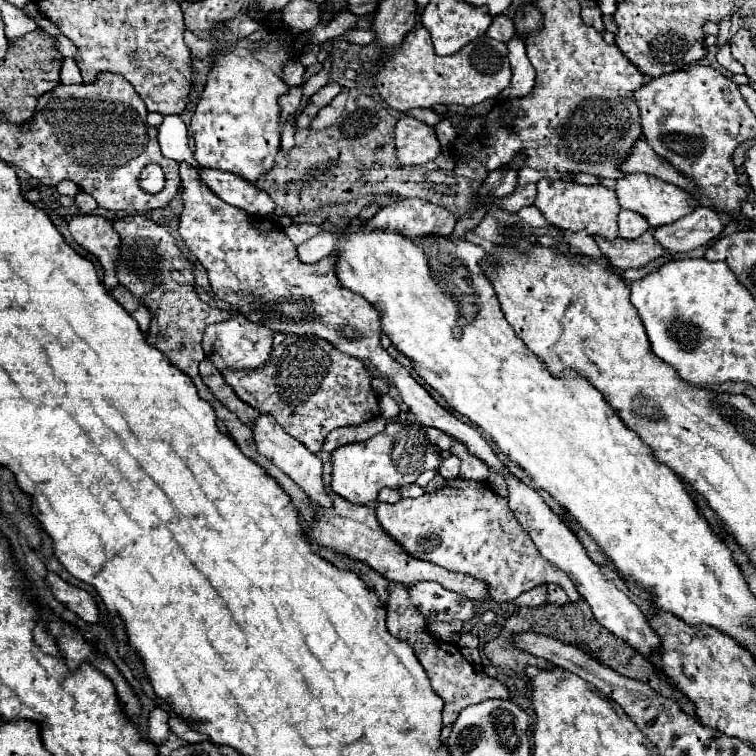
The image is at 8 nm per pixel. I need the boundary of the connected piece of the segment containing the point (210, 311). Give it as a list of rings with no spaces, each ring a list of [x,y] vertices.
[[[129,215],[129,217],[113,221],[113,229],[121,237],[121,251],[119,251],[119,259],[117,259],[117,279],[119,279],[119,285],[129,289],[151,313],[151,325],[149,325],[149,331],[147,331],[147,343],[153,345],[155,349],[159,349],[177,369],[181,369],[185,375],[189,375],[193,379],[199,395],[207,403],[211,403],[211,407],[215,409],[217,421],[225,423],[229,435],[235,439],[235,443],[239,445],[243,455],[253,459],[273,479],[277,479],[277,483],[291,497],[293,505],[299,509],[299,513],[305,517],[305,521],[311,521],[313,509],[311,509],[309,497],[289,477],[285,477],[281,473],[281,469],[277,469],[273,463],[269,463],[265,457],[261,457],[257,453],[251,429],[245,423],[241,423],[235,413],[231,413],[225,405],[221,405],[217,401],[217,397],[209,391],[209,387],[199,377],[197,367],[205,359],[205,353],[201,349],[203,331],[205,331],[205,327],[209,327],[213,323],[227,321],[231,317],[231,313],[229,311],[221,311],[217,307],[209,307],[207,303],[203,303],[199,299],[199,295],[195,291],[195,283],[193,283],[195,281],[193,279],[193,265],[179,251],[179,247],[175,245],[175,239],[169,235],[169,231],[163,225],[151,221],[149,217]]]

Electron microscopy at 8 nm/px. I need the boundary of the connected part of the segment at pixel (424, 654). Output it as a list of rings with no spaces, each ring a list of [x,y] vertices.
[[[391,583],[391,587],[389,587],[387,629],[393,633],[393,637],[399,637],[399,639],[405,637],[405,641],[413,647],[419,663],[427,671],[427,677],[431,681],[433,691],[445,701],[443,729],[441,729],[441,737],[439,737],[441,741],[445,741],[449,737],[449,731],[451,731],[459,711],[465,709],[467,705],[481,703],[485,699],[507,699],[509,697],[507,689],[497,679],[475,671],[475,667],[461,655],[461,651],[459,651],[459,647],[455,643],[443,643],[441,639],[435,639],[435,637],[429,635],[429,631],[425,629],[425,621],[423,621],[421,613],[417,613],[417,609],[413,609],[413,605],[409,603],[405,585]]]

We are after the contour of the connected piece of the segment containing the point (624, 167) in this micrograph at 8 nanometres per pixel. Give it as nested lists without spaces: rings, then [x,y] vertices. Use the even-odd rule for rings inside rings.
[[[637,139],[633,143],[633,149],[623,159],[623,163],[619,165],[619,171],[623,175],[627,175],[627,173],[649,173],[649,175],[665,179],[665,181],[697,195],[695,185],[689,179],[685,179],[681,173],[677,173],[665,159],[661,159],[657,153],[653,153],[653,149],[649,149],[645,139]]]

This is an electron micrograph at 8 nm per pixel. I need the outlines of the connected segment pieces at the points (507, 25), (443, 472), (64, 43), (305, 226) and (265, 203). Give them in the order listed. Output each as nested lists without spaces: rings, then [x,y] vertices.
[[[497,15],[497,17],[493,17],[493,23],[491,23],[489,29],[487,29],[487,35],[489,35],[489,37],[499,39],[499,41],[503,41],[503,43],[511,41],[513,33],[515,33],[513,21],[511,21],[511,17],[507,17],[507,15]]]
[[[451,455],[451,457],[443,458],[441,462],[441,467],[439,468],[439,474],[445,479],[453,479],[458,477],[458,472],[460,470],[461,460],[456,455]]]
[[[57,35],[57,37],[55,37],[55,45],[57,45],[57,49],[59,49],[65,57],[75,57],[75,55],[77,55],[77,47],[73,45],[73,41],[65,39],[63,35]]]
[[[293,223],[293,225],[285,227],[285,233],[289,235],[289,239],[291,239],[295,245],[305,243],[307,239],[315,237],[319,231],[321,231],[321,227],[319,227],[319,225],[311,225],[311,223]]]
[[[199,167],[197,171],[199,171],[201,183],[205,183],[225,203],[245,209],[247,213],[259,215],[259,217],[267,217],[275,213],[277,205],[271,201],[271,197],[265,191],[257,189],[253,183],[243,181],[233,173],[225,173],[219,169]]]

